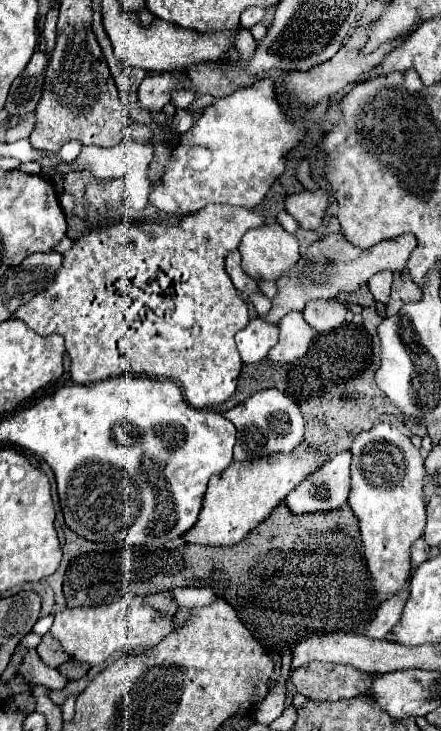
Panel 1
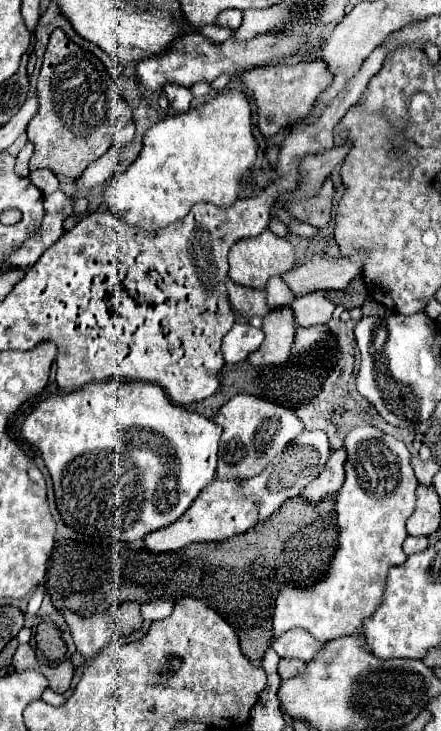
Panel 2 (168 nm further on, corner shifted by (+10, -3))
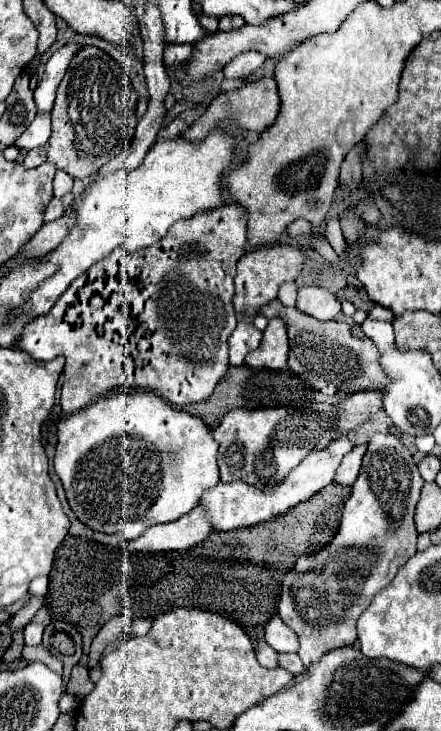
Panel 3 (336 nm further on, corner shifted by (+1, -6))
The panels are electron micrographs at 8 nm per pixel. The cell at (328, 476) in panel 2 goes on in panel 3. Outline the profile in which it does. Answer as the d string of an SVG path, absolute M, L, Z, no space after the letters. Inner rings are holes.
M357 445L353 447L353 451L349 451L345 455L345 459L341 461L337 473L335 473L335 483L341 483L341 485L353 485L357 475L359 475L359 469L361 469L361 459L367 451L367 445Z

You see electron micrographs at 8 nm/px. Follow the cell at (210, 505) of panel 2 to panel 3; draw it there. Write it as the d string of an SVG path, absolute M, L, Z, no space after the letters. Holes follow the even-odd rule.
M195 507L173 523L153 525L145 529L137 539L125 541L125 547L141 553L183 551L201 543L209 533L213 533L213 527L209 527L209 519L205 519L205 513Z

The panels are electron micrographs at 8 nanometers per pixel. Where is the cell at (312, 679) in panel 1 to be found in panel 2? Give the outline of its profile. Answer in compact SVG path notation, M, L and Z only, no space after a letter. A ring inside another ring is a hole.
M280 660L280 664L278 664L278 674L282 680L296 678L296 676L304 674L304 670L306 670L306 664L302 660Z

